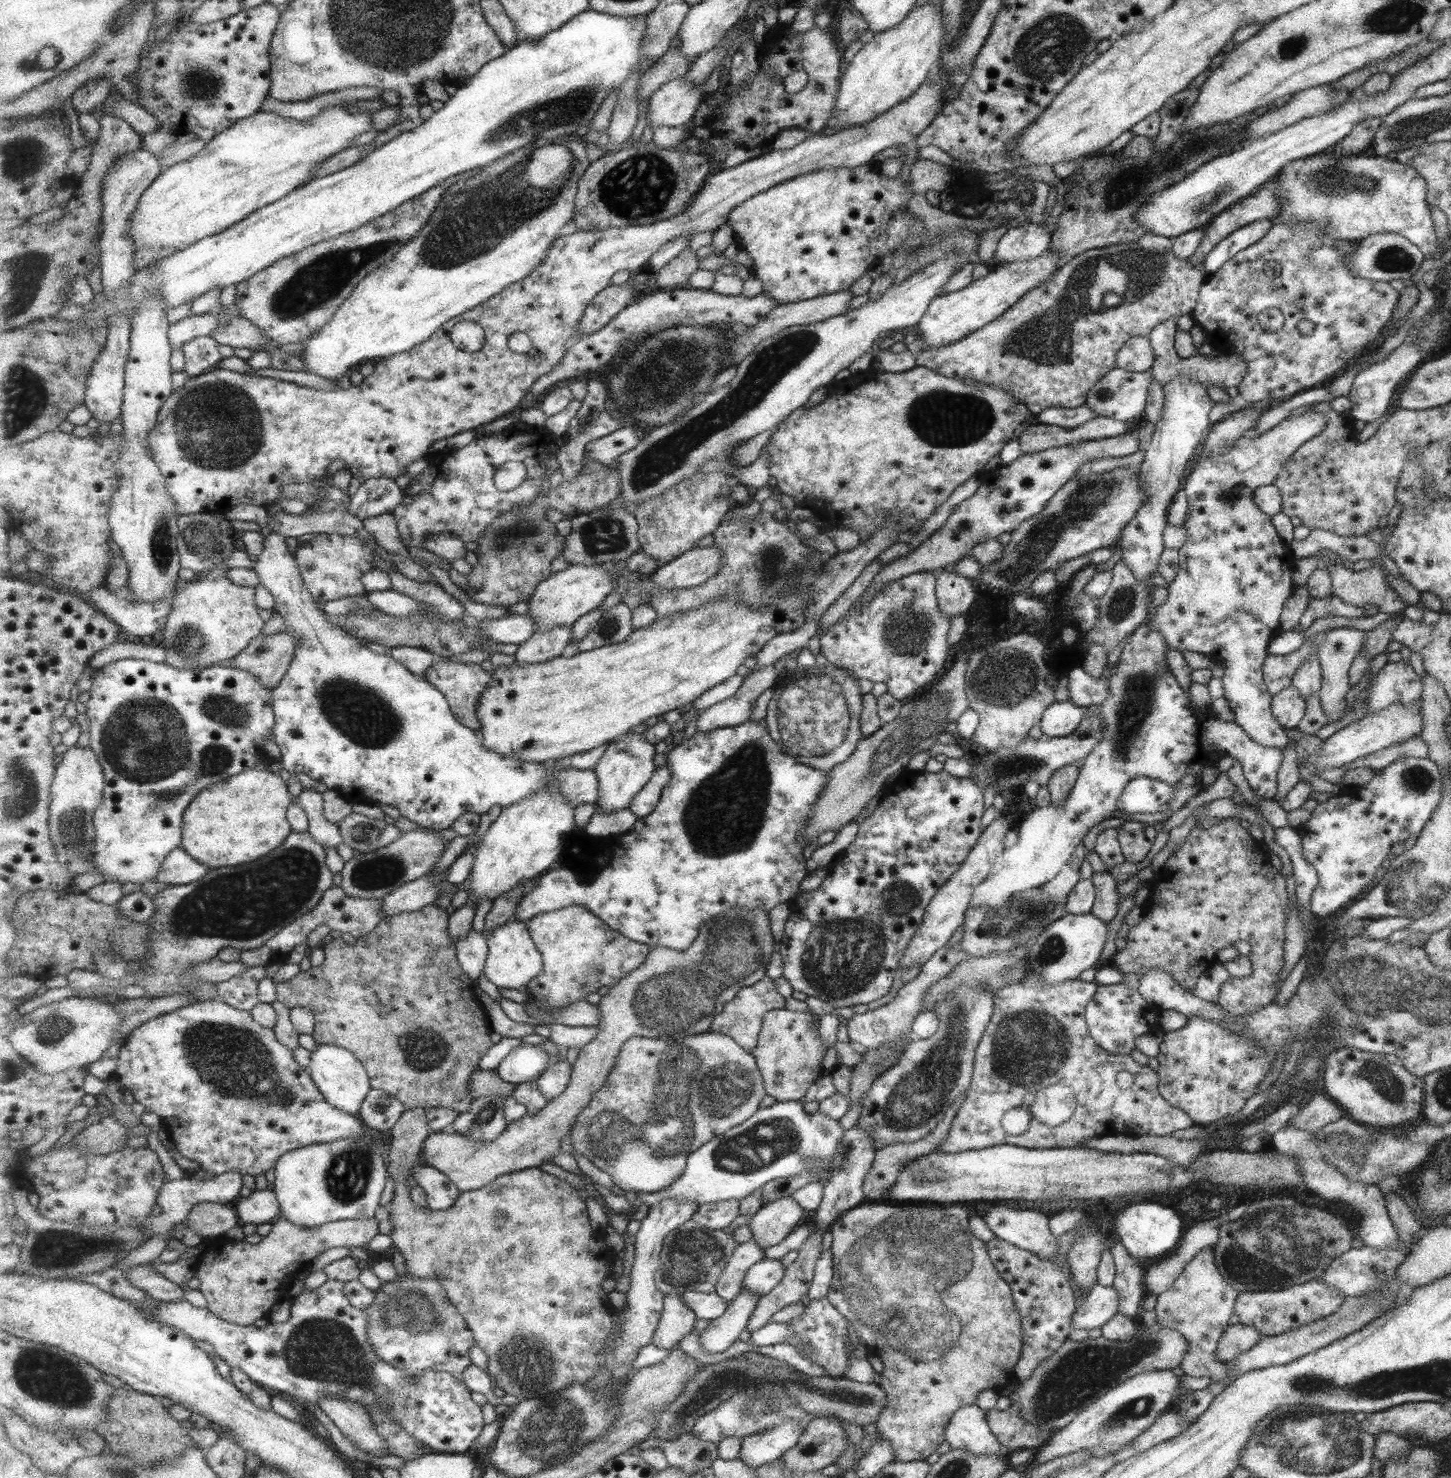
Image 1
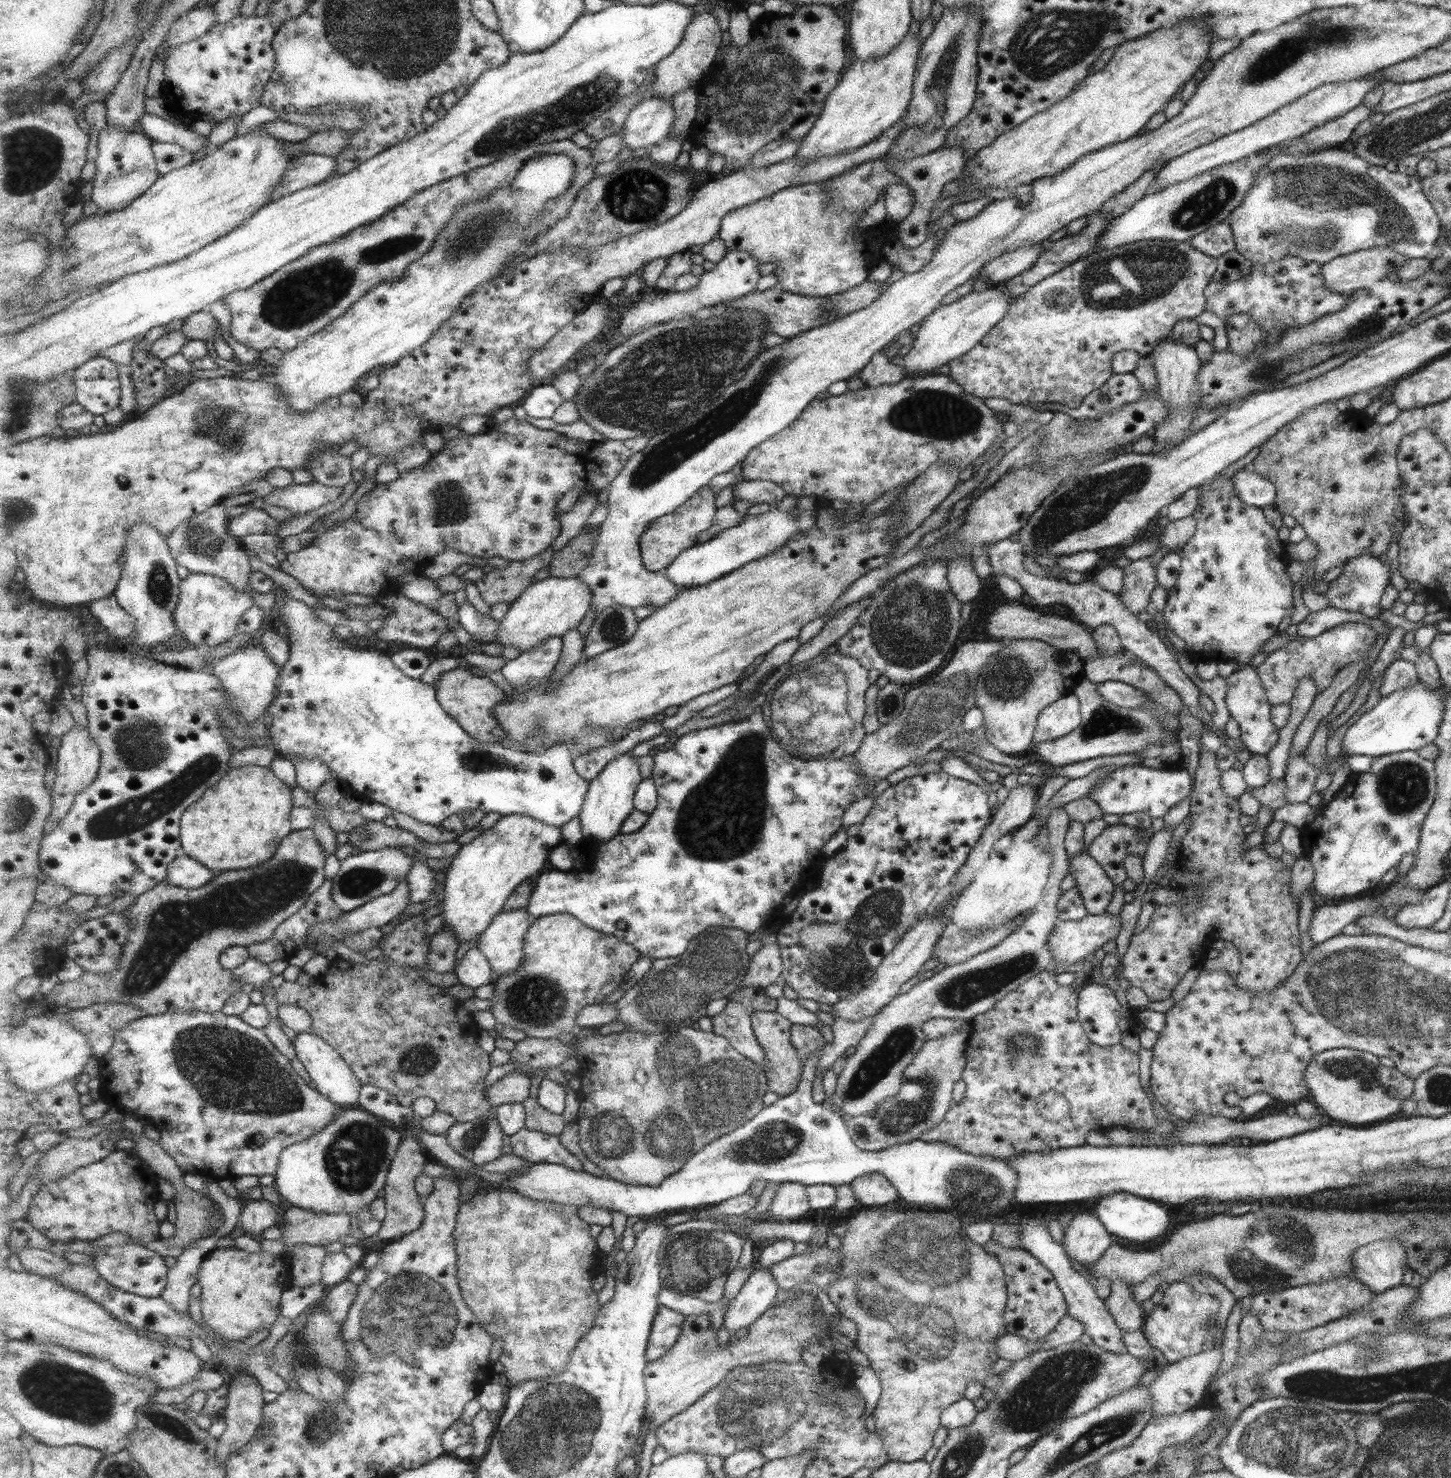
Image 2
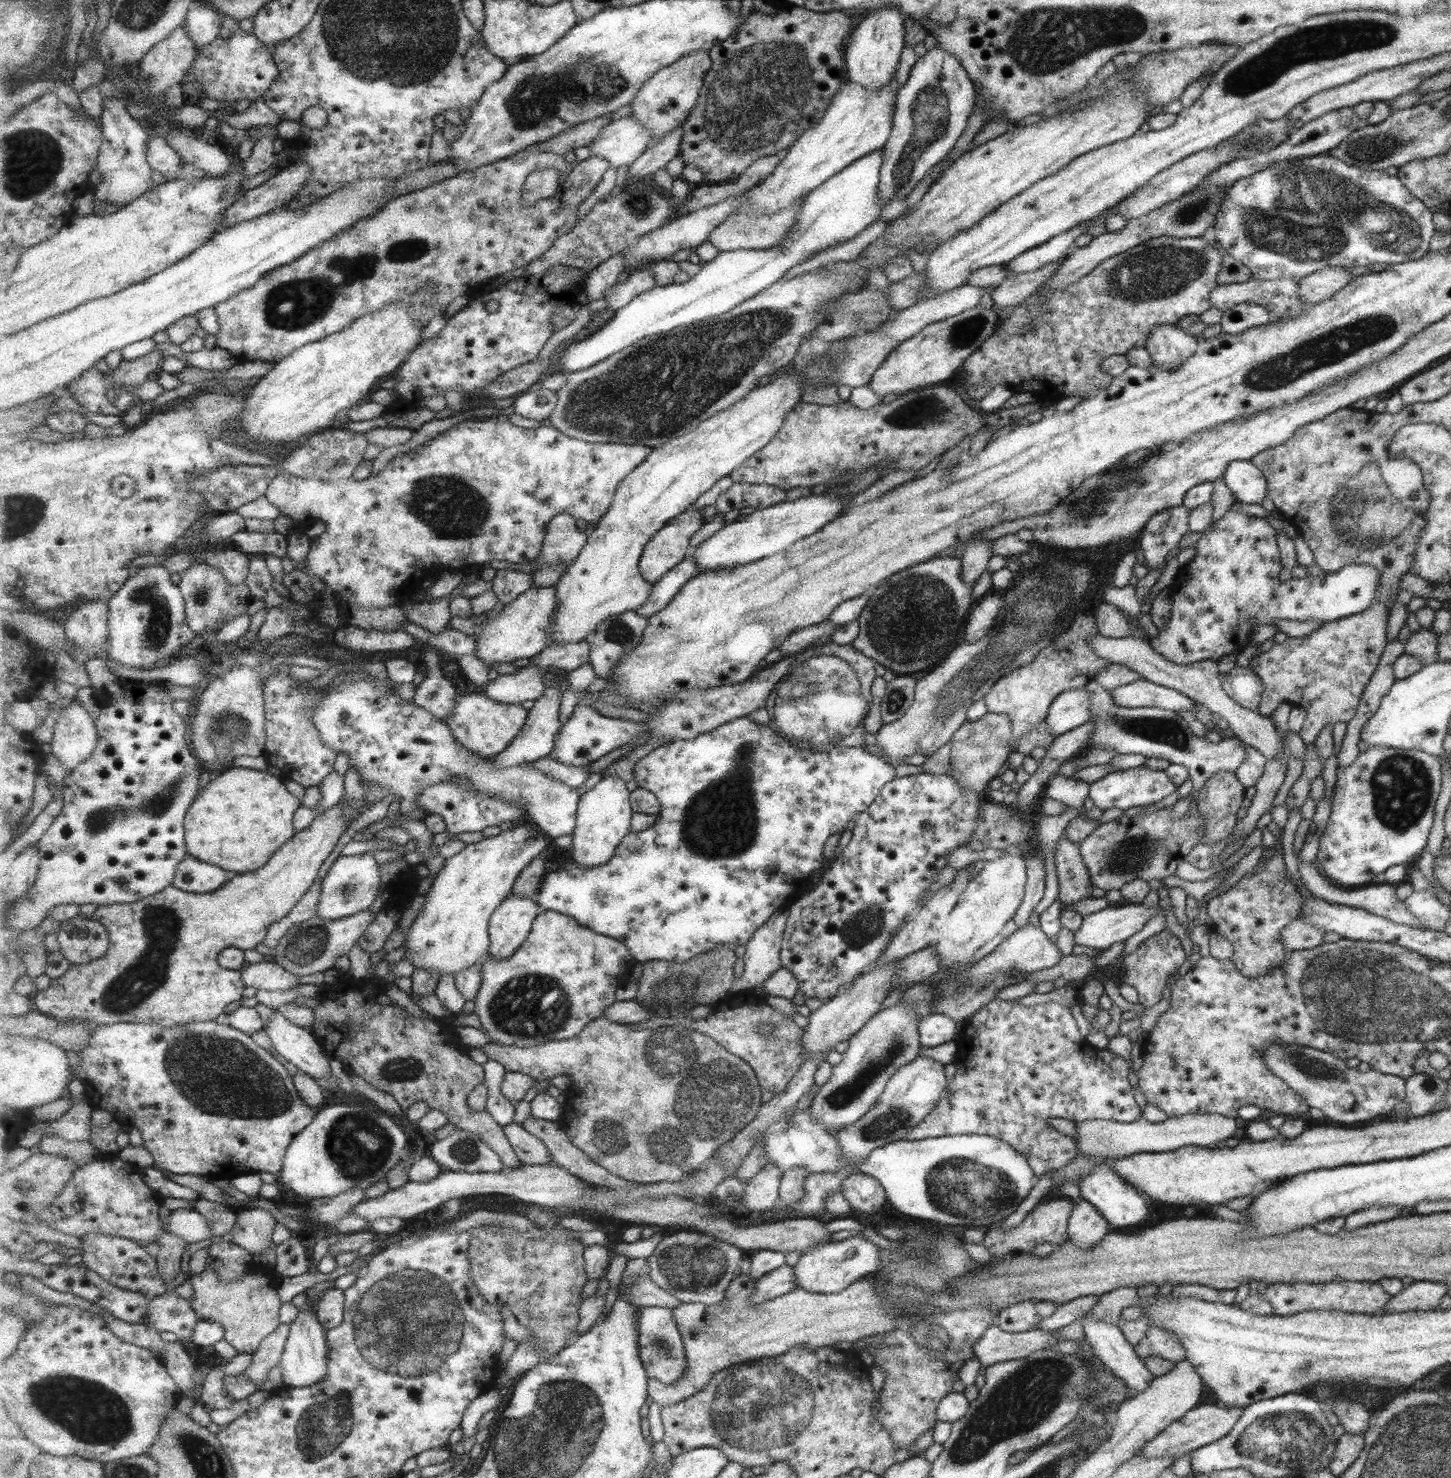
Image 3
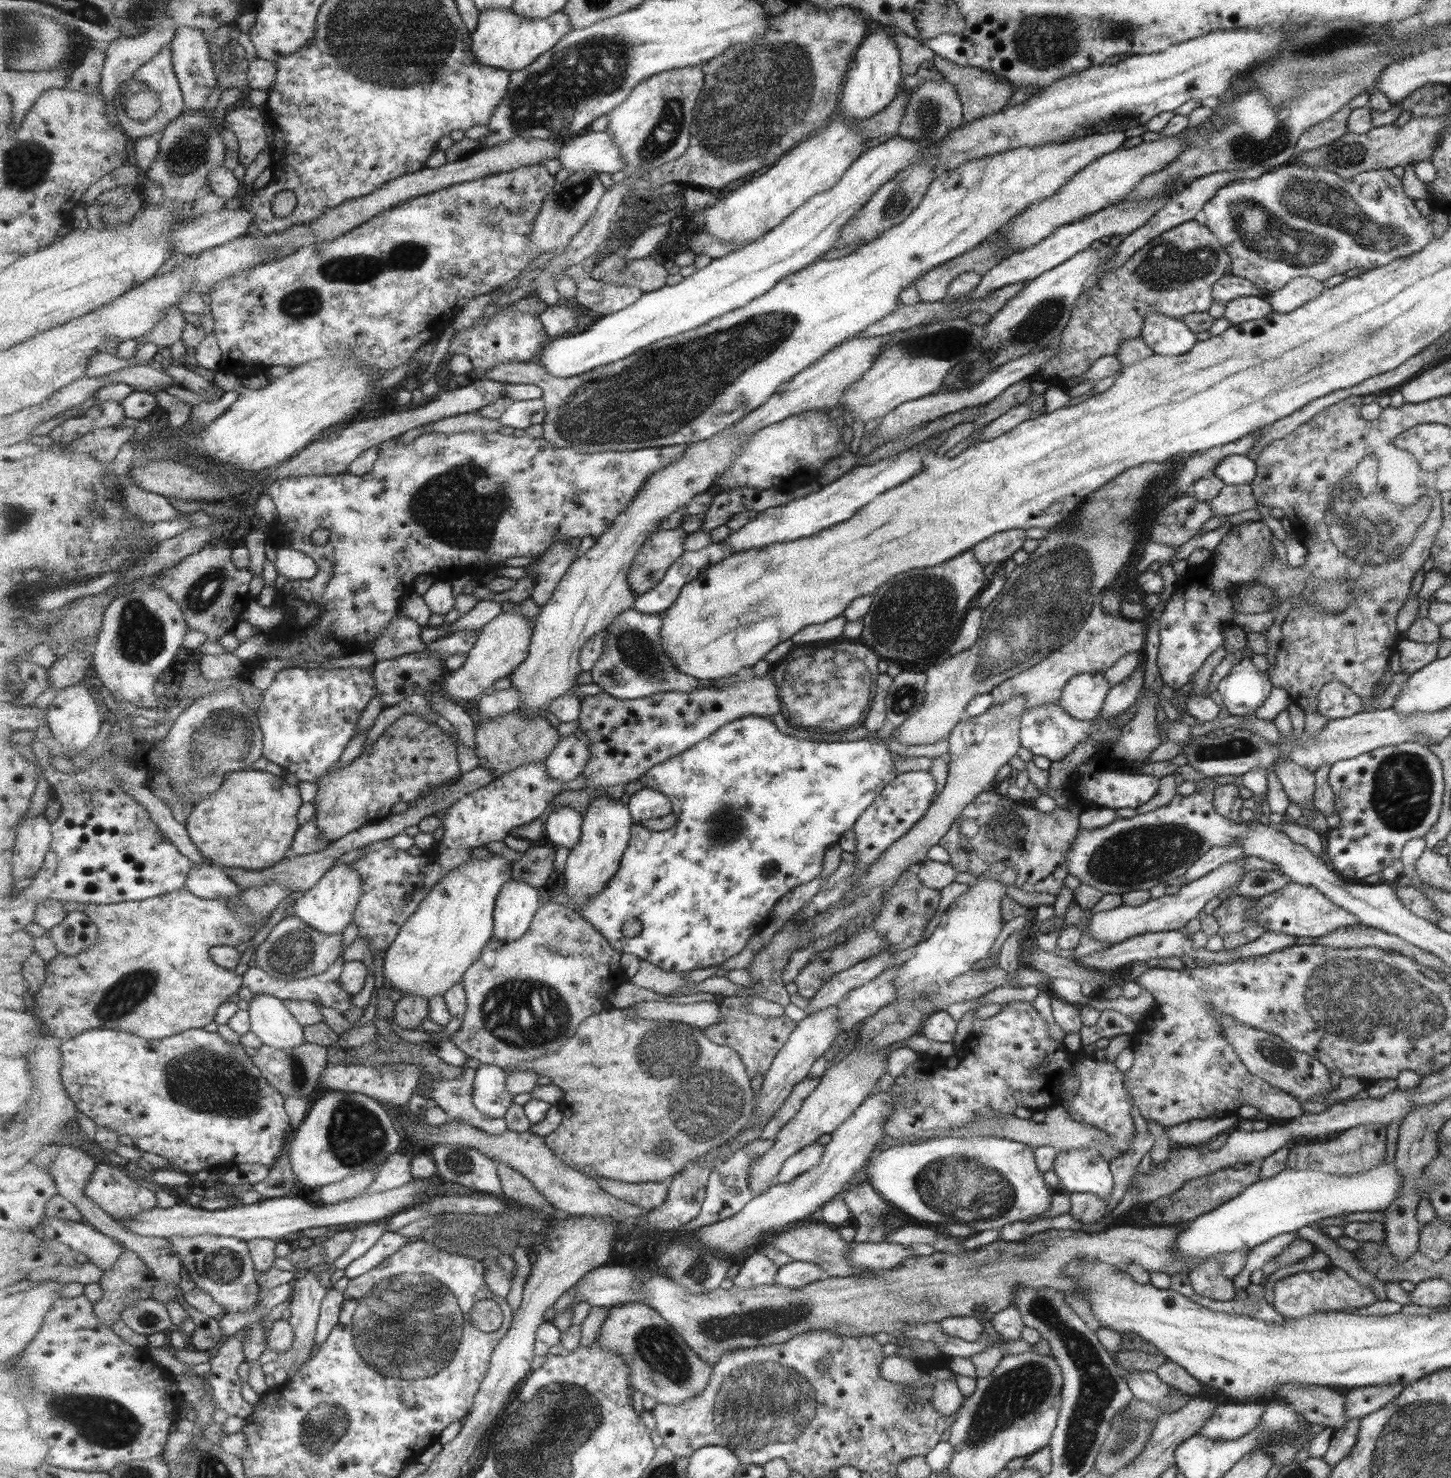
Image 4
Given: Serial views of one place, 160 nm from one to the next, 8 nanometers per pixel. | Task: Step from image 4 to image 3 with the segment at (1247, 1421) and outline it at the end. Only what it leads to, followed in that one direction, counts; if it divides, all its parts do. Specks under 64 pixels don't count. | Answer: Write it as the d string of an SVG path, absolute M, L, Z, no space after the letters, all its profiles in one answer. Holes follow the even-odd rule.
M1213 1404L1198 1405L1188 1410L1181 1418L1172 1422L1167 1428L1164 1428L1157 1436L1154 1436L1149 1442L1146 1442L1137 1453L1144 1457L1178 1457L1190 1450L1199 1448L1201 1445L1209 1443L1228 1436L1228 1433L1234 1428L1234 1425L1240 1416L1242 1409L1228 1409Z

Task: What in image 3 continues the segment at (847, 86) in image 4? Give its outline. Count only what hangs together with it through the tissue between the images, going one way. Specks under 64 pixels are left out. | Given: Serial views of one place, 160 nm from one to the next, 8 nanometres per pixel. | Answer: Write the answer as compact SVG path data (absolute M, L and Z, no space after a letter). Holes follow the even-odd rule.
M880 6L866 14L849 37L846 54L849 82L854 82L865 90L879 90L894 78L899 54L904 46L904 21L900 11L892 6Z

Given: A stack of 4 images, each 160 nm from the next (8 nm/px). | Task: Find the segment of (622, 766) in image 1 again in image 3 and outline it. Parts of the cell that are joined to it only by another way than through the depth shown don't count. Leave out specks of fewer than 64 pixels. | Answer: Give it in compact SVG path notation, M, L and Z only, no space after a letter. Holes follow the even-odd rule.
M605 777L591 790L581 795L578 808L578 823L573 834L570 856L581 869L607 865L621 842L631 833L635 811L632 805L632 792L627 790L625 782L618 777Z

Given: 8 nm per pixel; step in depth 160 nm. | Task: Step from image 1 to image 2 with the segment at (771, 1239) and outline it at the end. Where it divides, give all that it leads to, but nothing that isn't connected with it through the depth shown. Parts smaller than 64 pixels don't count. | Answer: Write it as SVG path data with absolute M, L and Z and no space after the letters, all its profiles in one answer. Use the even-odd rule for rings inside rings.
M796 1182L778 1184L777 1197L771 1206L775 1221L797 1221L810 1209L805 1194L806 1186Z

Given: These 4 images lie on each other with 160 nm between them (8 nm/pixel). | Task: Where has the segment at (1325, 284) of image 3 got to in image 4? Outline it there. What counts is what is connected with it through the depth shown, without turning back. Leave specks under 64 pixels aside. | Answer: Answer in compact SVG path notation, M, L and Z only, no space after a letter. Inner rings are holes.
M1310 276L1295 277L1279 290L1272 291L1265 300L1273 312L1285 314L1318 297L1323 289L1321 280L1313 280Z

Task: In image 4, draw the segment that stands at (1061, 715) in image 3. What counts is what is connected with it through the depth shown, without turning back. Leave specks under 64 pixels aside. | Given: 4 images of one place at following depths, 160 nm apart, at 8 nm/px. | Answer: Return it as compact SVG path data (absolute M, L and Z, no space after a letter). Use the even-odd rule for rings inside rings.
M1085 672L1068 680L1057 701L1071 718L1091 721L1097 718L1110 689L1103 673Z

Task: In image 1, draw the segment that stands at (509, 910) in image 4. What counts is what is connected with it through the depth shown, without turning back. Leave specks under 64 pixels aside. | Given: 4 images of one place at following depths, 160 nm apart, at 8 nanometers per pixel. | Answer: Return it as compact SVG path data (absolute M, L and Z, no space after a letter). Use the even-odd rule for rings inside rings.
M511 920L503 926L494 928L487 939L489 945L488 959L484 974L499 989L520 990L528 985L544 967L543 955L536 947L526 922Z

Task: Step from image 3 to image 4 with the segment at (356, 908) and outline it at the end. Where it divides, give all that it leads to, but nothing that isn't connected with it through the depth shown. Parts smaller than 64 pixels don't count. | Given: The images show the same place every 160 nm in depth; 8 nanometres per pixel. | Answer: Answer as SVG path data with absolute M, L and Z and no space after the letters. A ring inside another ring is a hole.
M341 864L329 870L327 875L298 899L294 906L294 915L323 934L344 932L353 923L361 893L362 878L357 875L357 871L351 869L351 864Z

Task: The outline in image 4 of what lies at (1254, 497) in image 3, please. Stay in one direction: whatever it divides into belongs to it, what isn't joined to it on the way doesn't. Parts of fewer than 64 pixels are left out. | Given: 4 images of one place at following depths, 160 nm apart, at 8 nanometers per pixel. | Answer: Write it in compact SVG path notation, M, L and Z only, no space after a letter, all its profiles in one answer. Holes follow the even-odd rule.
M1229 455L1214 466L1210 475L1219 478L1225 486L1251 482L1257 472L1257 464L1245 455Z

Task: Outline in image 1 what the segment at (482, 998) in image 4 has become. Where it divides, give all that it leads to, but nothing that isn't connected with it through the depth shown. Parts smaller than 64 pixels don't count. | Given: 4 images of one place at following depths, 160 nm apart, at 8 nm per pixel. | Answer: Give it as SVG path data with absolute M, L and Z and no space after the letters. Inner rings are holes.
M580 904L538 914L526 924L543 955L544 967L528 985L520 988L521 992L526 991L532 996L525 1002L525 1008L530 1003L534 1008L550 1012L586 1000L603 986L611 988L619 984L622 978L640 968L652 952L649 945L613 930L592 910Z

